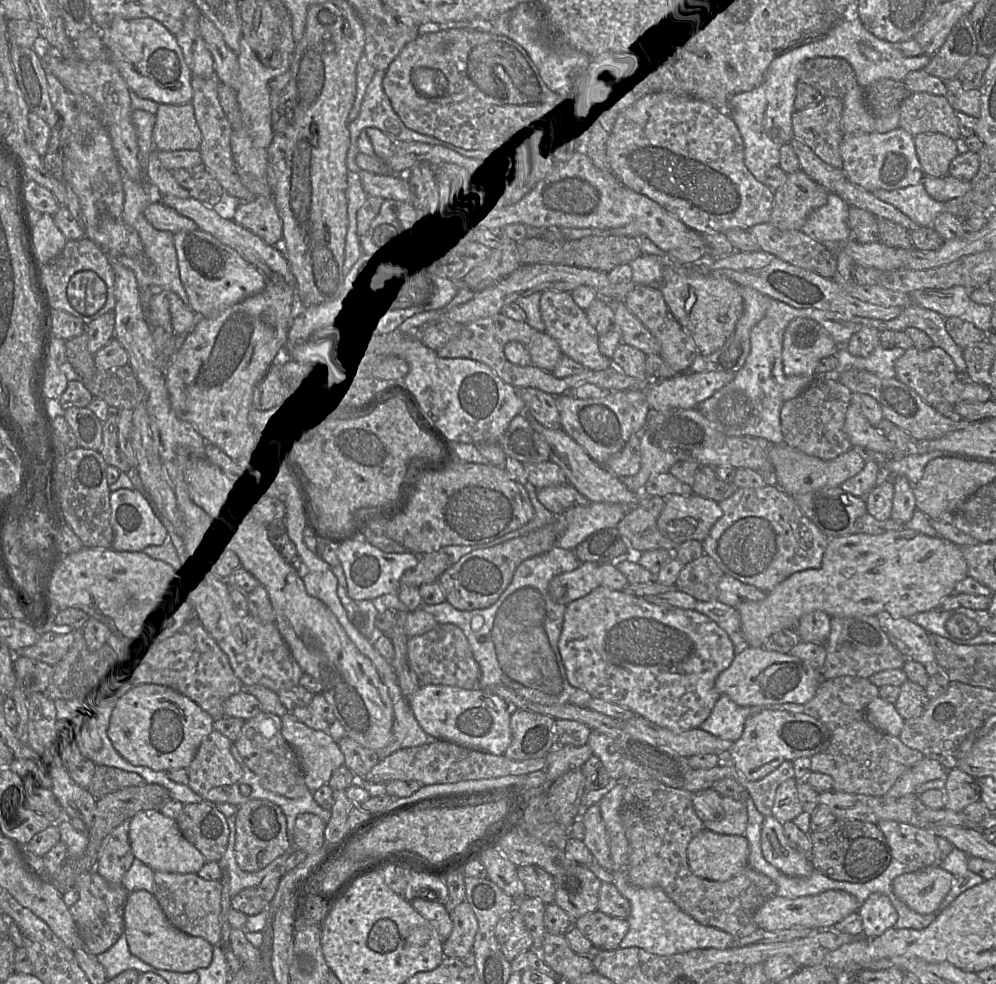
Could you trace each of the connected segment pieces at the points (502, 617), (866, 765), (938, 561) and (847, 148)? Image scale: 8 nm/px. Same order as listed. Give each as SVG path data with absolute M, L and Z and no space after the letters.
M554 546L549 551L524 560L515 570L513 578L499 599L490 607L472 611L455 609L447 601L439 604L424 604L418 608L430 613L438 624L454 624L466 636L474 659L477 661L481 677L479 689L490 686L511 688L518 695L542 705L562 705L569 702L576 688L567 679L564 664L558 648L562 631L566 605L553 601L548 593L548 586L553 577L571 572L580 566L574 550Z
M840 676L822 680L814 696L803 705L804 714L823 723L831 734L829 746L822 752L810 757L812 772L829 775L833 780L833 790L849 794L862 794L873 797L885 796L895 782L925 756L908 746L899 737L883 733L866 720L866 707L879 696L879 688L868 678Z
M905 527L902 530L888 531L879 535L849 534L829 540L823 555L822 564L818 569L807 569L796 572L767 593L763 600L744 602L736 609L740 614L741 631L746 644L750 647L763 647L766 640L778 631L783 629L793 629L796 631L800 619L806 614L816 610L823 611L830 617L876 616L880 612L888 612L893 618L909 618L915 614L933 610L945 597L955 593L956 584L967 576L968 567L960 547L940 536L930 537Z
M900 127L886 133L845 134L840 144L842 170L850 182L869 192L919 184L925 174L916 153L914 137Z

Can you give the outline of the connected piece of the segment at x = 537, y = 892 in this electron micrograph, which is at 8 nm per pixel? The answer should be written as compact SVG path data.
M521 865L517 868L523 896L537 898L544 904L554 903L555 881L547 871L537 865Z

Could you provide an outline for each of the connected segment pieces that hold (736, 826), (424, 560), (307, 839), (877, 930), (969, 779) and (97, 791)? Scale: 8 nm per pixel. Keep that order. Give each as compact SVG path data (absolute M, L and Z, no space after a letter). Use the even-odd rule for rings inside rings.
M722 797L723 818L718 821L703 821L704 829L723 835L744 835L747 826L745 802Z
M434 551L419 556L417 565L404 572L400 584L419 588L423 584L436 582L451 566L451 560L443 551Z
M312 813L299 814L293 830L293 843L297 850L313 854L324 844L326 823Z
M881 893L871 894L860 905L858 913L863 922L863 936L875 938L893 928L898 919L898 912L887 896Z
M959 768L948 770L944 793L944 808L954 812L962 812L968 805L980 800L980 786L977 779Z
M105 765L97 766L88 791L98 800L115 791L146 783L137 773Z

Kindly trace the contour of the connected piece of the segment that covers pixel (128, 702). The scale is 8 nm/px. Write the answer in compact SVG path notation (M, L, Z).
M136 681L119 700L108 735L118 753L132 765L166 772L190 766L202 742L214 730L214 722L209 713L179 691Z

